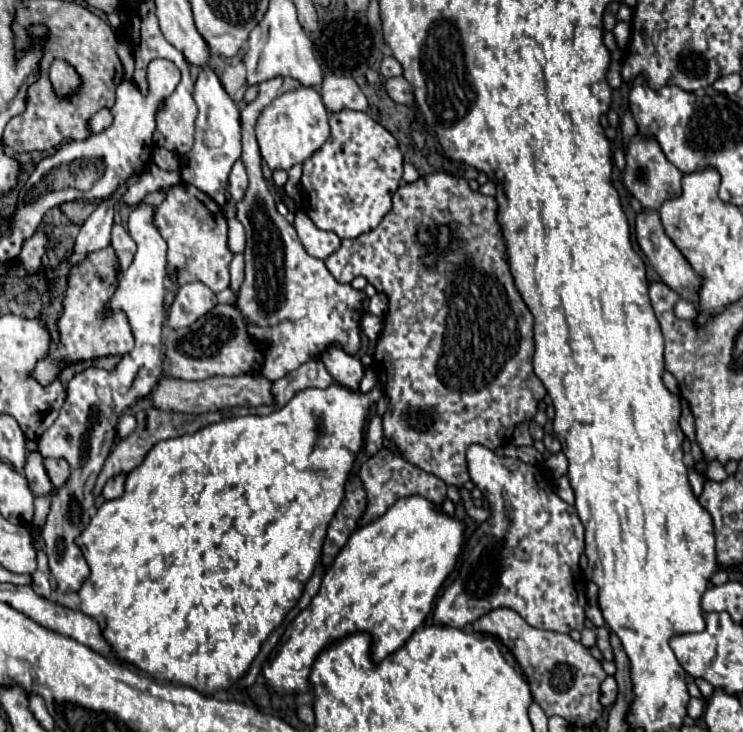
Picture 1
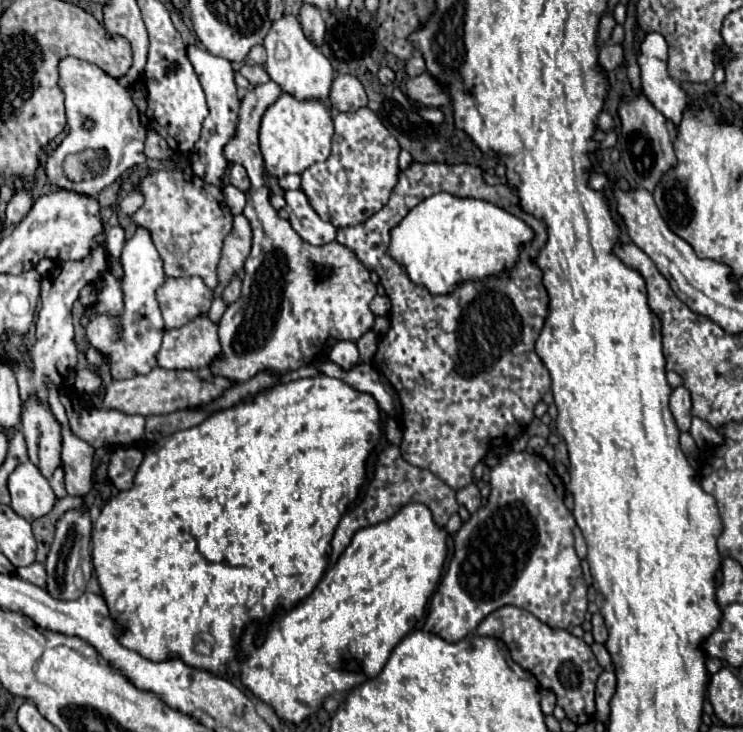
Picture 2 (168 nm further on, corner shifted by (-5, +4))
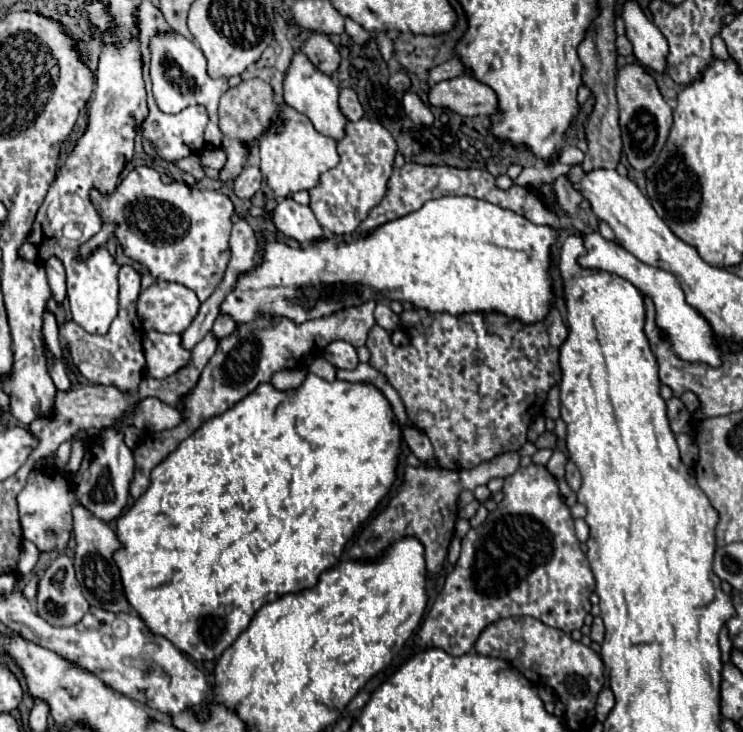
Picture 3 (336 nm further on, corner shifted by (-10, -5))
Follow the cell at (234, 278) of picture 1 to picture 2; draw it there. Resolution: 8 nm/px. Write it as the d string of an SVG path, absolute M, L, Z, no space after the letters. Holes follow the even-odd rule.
M235 274L235 276L231 278L231 282L225 286L223 298L227 300L227 304L231 304L231 302L235 302L235 300L239 298L239 294L241 294L241 276Z

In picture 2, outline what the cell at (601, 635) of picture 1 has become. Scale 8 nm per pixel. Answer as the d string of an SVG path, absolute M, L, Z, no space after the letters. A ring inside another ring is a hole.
M597 612L597 614L593 614L591 622L593 622L593 638L595 638L595 642L605 644L607 642L607 628L605 628L603 616Z

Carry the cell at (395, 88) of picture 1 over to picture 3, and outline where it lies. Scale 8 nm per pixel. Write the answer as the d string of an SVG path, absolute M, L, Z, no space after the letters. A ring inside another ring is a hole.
M456 77L440 81L430 89L430 105L446 107L458 115L498 115L496 93L474 77Z

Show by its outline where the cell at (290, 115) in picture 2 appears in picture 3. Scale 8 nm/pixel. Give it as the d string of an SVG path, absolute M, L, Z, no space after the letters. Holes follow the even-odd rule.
M288 105L280 111L280 123L272 125L262 135L258 145L260 145L260 171L266 177L268 187L278 197L290 197L296 191L310 191L312 187L318 185L320 175L336 167L338 163L336 141L326 135L320 135L306 115L298 113Z

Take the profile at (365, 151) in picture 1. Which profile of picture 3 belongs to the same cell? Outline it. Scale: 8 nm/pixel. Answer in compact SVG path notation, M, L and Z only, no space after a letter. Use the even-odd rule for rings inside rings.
M350 121L346 127L346 137L338 141L338 155L340 163L334 169L326 171L320 177L320 183L310 189L310 209L326 231L348 235L348 231L358 229L368 211L376 207L376 203L380 203L380 199L384 197L388 175L392 175L396 141L376 121Z

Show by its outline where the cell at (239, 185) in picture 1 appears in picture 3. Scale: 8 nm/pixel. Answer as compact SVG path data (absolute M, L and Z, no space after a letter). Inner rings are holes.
M244 167L244 171L240 173L240 177L234 179L232 183L232 189L234 193L240 197L240 199L250 199L258 189L260 189L260 183L262 183L262 173L258 167Z

